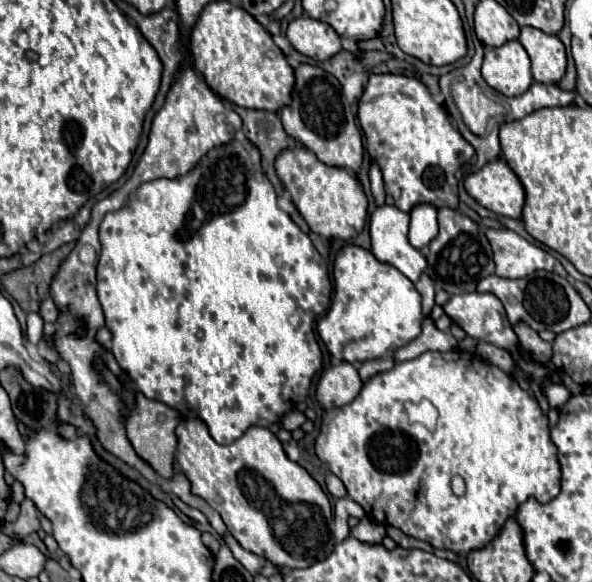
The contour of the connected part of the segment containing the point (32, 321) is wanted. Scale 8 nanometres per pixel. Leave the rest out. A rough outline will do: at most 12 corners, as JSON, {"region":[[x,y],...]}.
{"region":[[39,314],[27,316],[27,340],[43,338],[43,320]]}

